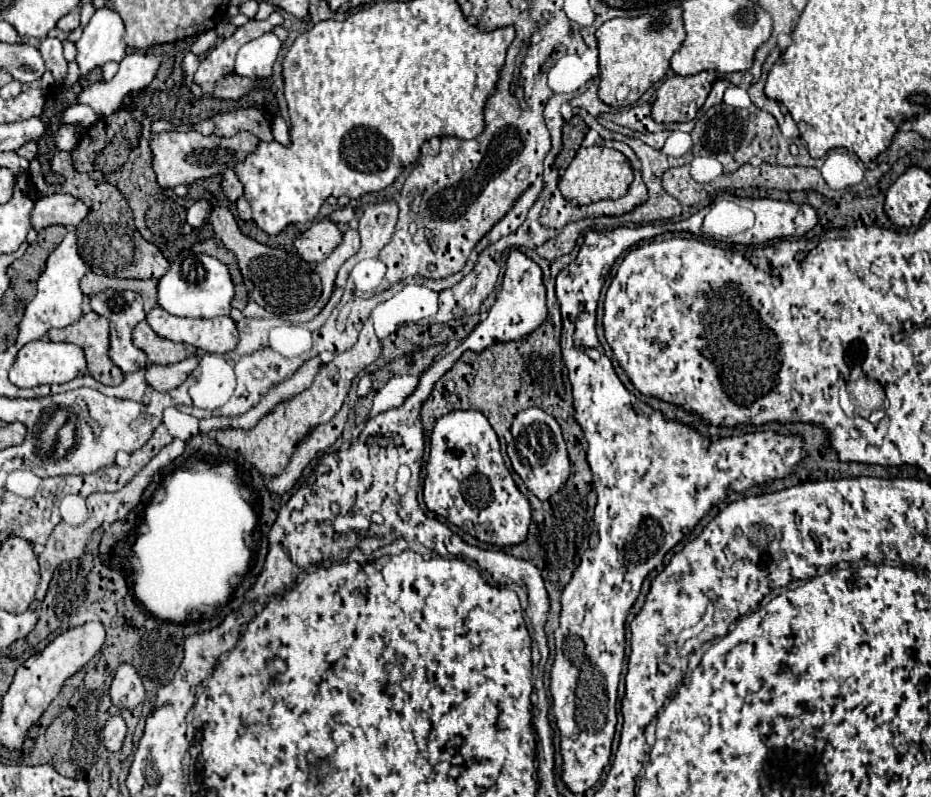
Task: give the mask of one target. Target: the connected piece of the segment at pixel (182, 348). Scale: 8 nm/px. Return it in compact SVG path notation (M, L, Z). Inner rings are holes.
M139 322L135 326L133 344L147 354L151 364L175 364L187 356L194 355L193 347L159 338L147 322Z

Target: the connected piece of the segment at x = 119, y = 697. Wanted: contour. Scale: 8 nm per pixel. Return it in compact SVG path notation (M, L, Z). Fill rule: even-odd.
M121 664L111 682L111 700L119 708L135 708L145 700L143 680L131 664Z

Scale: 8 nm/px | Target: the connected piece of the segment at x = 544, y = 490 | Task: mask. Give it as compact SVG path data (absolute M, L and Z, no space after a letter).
M527 408L515 416L511 434L513 434L513 442L507 446L507 454L511 458L513 470L521 476L525 486L539 500L547 500L565 484L571 470L559 424L555 422L553 416L549 416L541 408Z

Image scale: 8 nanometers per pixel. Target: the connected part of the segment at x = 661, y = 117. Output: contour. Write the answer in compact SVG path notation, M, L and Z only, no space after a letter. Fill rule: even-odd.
M705 72L685 78L671 76L659 86L651 116L655 122L687 122L695 118L709 90L711 84L707 82Z

